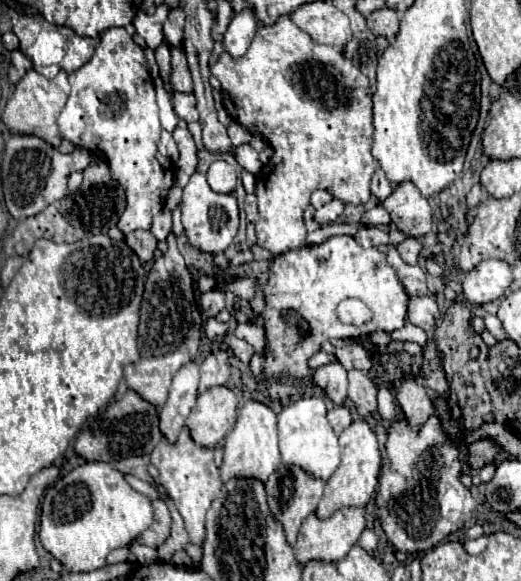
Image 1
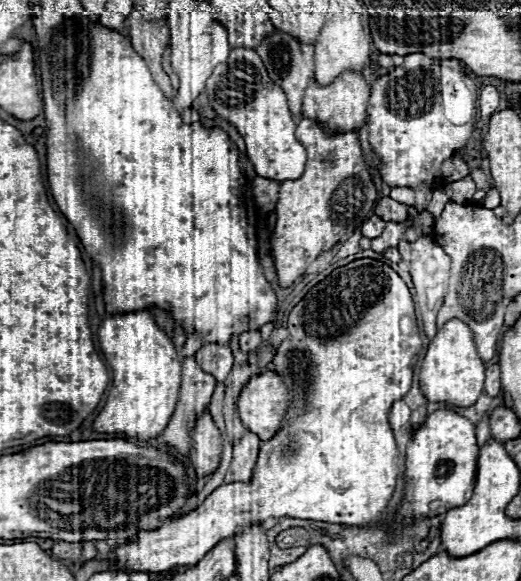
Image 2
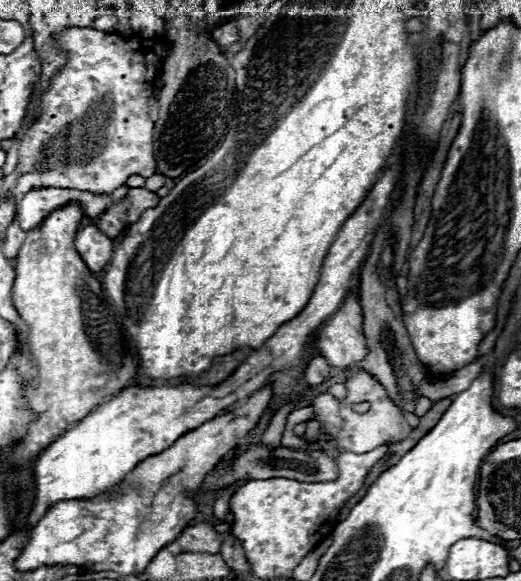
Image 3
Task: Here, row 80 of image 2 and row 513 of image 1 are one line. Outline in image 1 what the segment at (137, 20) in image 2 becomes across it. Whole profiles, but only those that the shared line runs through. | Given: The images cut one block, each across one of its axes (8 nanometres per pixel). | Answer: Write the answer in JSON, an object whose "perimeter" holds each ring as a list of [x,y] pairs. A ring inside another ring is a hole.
{"perimeter":[[[154,500],[154,524],[138,536],[138,542],[158,548],[170,536],[170,526],[172,526],[172,518],[168,506],[162,500]]]}

